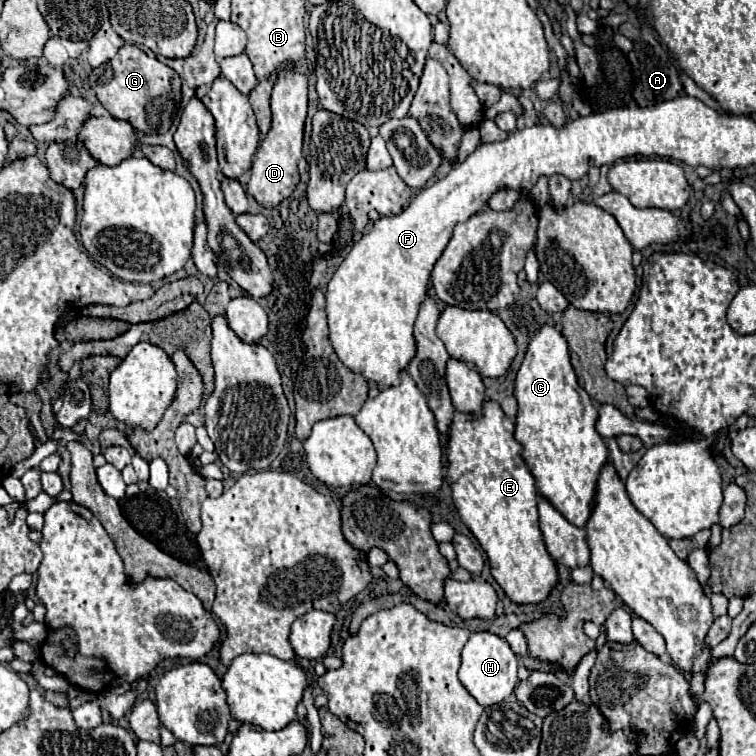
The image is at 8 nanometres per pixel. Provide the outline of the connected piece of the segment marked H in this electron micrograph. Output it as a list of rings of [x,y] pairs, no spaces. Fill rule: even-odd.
[[[471,633],[469,641],[463,647],[461,653],[461,667],[459,667],[459,681],[463,687],[477,699],[479,705],[489,707],[495,703],[501,703],[507,699],[515,685],[517,685],[517,655],[511,651],[509,643],[495,635],[495,633]]]

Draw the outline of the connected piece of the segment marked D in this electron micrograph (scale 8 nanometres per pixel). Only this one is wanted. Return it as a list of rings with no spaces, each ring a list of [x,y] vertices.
[[[293,67],[283,69],[277,75],[277,83],[273,87],[270,107],[272,112],[271,129],[255,151],[251,179],[245,187],[247,195],[251,195],[263,207],[279,205],[283,199],[287,199],[295,191],[295,187],[299,183],[297,163],[301,159],[303,123],[307,117],[307,77]]]

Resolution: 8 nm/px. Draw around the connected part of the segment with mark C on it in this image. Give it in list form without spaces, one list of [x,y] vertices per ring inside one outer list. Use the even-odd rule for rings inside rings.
[[[545,325],[531,339],[517,371],[515,397],[519,403],[515,439],[523,447],[521,457],[535,477],[537,491],[569,523],[583,527],[591,513],[597,475],[609,459],[609,449],[595,431],[597,407],[581,391],[569,361],[567,341],[555,327]]]

